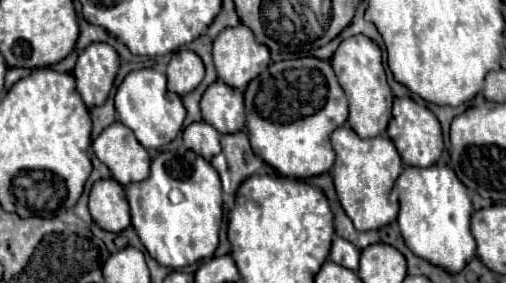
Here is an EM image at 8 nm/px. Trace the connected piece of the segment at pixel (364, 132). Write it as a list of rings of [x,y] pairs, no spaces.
[[[354,36],[344,40],[330,60],[342,90],[350,102],[348,124],[360,138],[376,138],[386,132],[388,120],[392,116],[394,94],[386,82],[386,72],[382,64],[380,48],[366,36]]]

